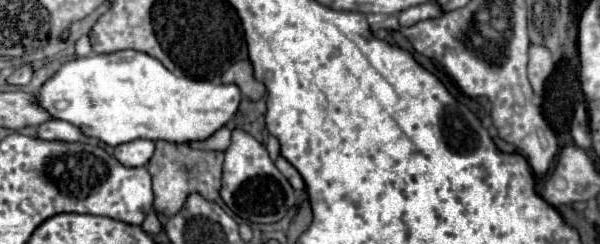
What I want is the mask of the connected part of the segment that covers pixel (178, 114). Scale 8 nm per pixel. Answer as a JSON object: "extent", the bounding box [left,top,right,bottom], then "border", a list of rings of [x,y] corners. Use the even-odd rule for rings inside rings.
{"extent":[36,50,240,146],"border":[[[122,50],[74,58],[58,68],[36,92],[36,102],[52,116],[74,124],[84,136],[98,138],[108,146],[138,138],[192,142],[212,136],[238,110],[240,90],[234,84],[212,84],[172,74],[160,60]]]}

